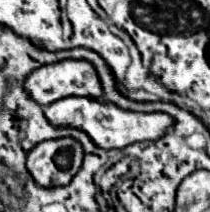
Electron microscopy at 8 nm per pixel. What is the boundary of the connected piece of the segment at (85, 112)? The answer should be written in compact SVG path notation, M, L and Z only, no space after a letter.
M67 96L63 100L57 100L55 104L49 104L45 108L45 116L49 124L55 124L55 128L79 128L85 132L91 142L97 148L125 148L135 142L147 142L147 140L157 140L161 138L171 126L173 118L161 112L155 114L143 114L143 112L129 112L121 110L111 102L105 102L103 98L79 98L79 96Z

